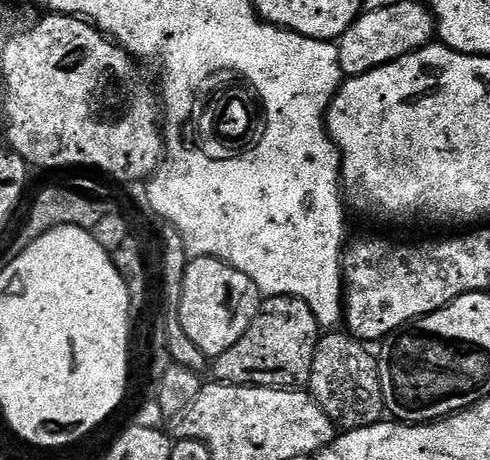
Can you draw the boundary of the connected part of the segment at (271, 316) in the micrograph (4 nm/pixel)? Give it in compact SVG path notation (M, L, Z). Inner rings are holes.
M270 297L260 302L256 318L246 327L246 335L230 347L210 365L217 382L225 385L254 385L258 389L294 389L307 386L310 379L310 363L314 363L314 351L322 336L322 326L316 321L314 311L297 297Z

